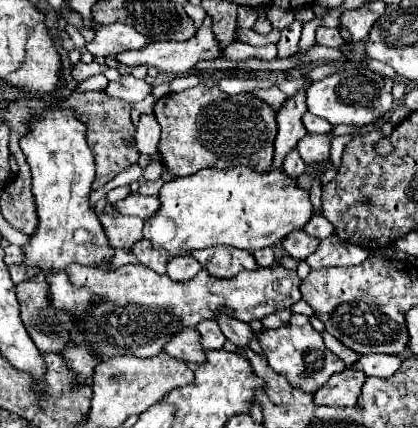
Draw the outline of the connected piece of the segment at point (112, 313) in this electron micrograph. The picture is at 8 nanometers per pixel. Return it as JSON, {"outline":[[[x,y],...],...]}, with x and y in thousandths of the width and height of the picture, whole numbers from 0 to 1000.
{"outline":[[[203,619],[160,624],[165,657],[179,671],[208,671],[227,685],[242,708],[218,717],[203,741],[165,731],[132,731],[122,722],[122,694],[112,694],[112,638],[84,643],[74,657],[41,661],[41,703],[50,713],[55,759],[69,787],[98,825],[151,820],[160,801],[208,801],[218,829],[237,843],[246,834],[318,829],[318,834],[371,834],[390,820],[395,801],[438,764],[467,764],[486,745],[510,745],[529,713],[557,722],[557,741],[600,755],[634,736],[696,717],[720,699],[720,652],[706,633],[653,619],[644,629],[581,633],[557,652],[505,647],[490,629],[476,633],[457,657],[409,657],[400,643],[380,643],[347,619],[294,619],[285,629],[237,629]]]}

